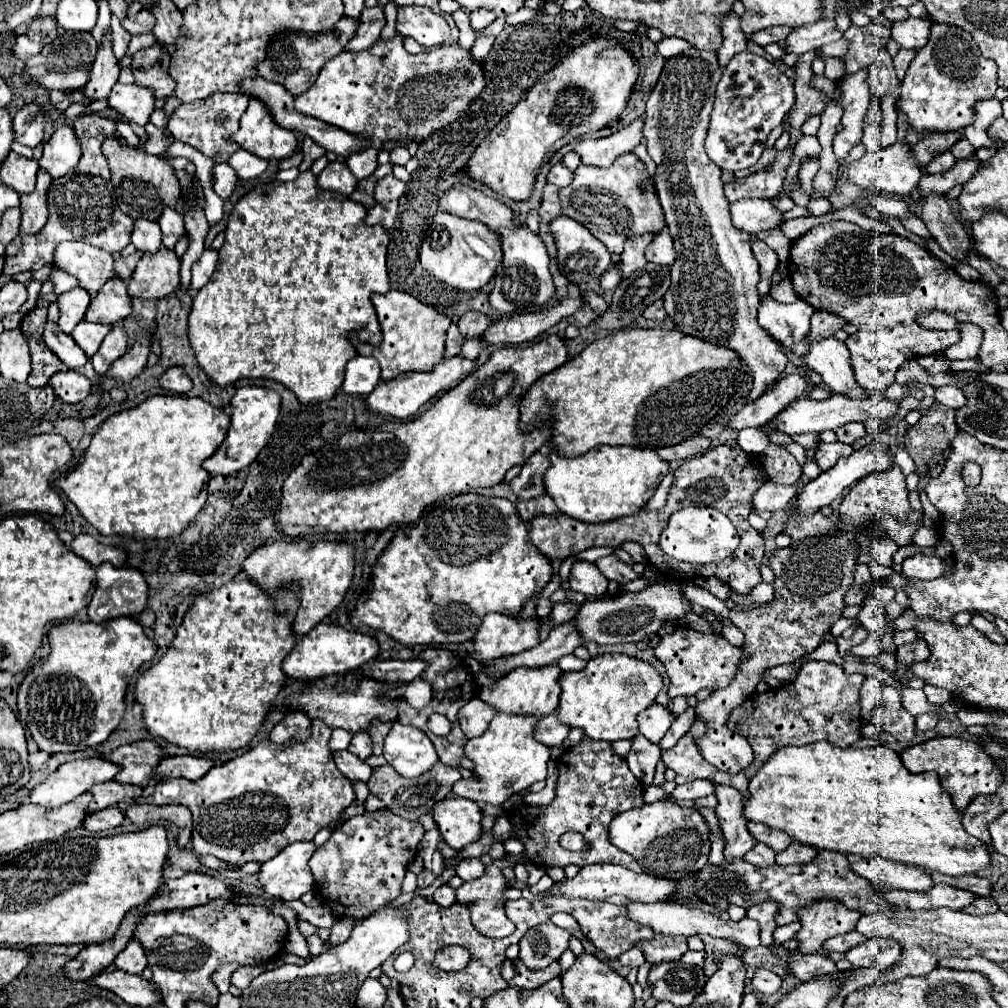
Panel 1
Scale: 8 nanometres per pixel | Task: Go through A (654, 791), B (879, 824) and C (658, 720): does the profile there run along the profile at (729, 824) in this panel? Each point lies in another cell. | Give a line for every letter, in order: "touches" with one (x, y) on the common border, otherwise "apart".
A: apart
B: touches (743, 810)
C: apart

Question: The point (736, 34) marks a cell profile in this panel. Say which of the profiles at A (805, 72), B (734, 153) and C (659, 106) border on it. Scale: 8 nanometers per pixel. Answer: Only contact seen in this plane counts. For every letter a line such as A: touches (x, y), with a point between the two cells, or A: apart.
A: apart
B: touches (733, 56)
C: touches (717, 60)

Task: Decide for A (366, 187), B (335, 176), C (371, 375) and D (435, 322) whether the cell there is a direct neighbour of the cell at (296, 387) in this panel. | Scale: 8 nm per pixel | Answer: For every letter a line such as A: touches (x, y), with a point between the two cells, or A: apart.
A: touches (357, 202)
B: touches (329, 190)
C: touches (344, 369)
D: touches (377, 315)

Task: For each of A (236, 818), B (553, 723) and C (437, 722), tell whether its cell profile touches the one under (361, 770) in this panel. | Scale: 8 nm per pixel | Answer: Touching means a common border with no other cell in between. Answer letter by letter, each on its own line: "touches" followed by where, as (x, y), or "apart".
A: touches (339, 768)
B: apart
C: apart

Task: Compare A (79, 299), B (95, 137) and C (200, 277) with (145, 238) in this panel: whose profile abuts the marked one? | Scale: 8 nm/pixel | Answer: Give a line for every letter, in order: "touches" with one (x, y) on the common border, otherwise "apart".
A: apart
B: touches (132, 230)
C: apart

